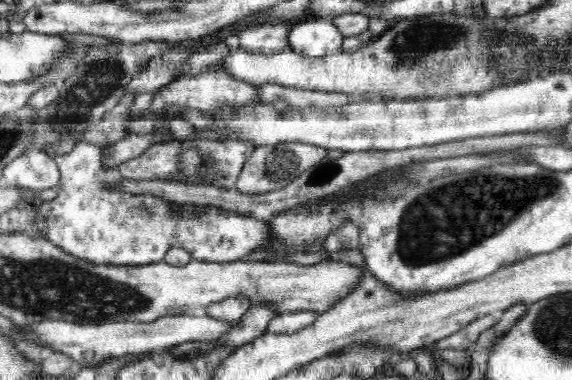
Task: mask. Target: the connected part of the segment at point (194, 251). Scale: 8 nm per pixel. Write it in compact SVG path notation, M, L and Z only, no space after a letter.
M83 140L77 142L69 153L53 156L60 172L61 189L55 199L39 205L39 213L33 221L41 237L74 258L97 266L144 266L164 261L163 257L171 247L183 247L189 252L191 259L221 263L244 259L252 251L279 241L272 235L268 220L227 211L217 206L179 205L162 196L125 192L120 187L124 178L116 169L104 170L101 157L102 150L98 145Z

